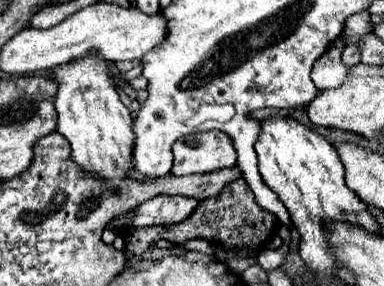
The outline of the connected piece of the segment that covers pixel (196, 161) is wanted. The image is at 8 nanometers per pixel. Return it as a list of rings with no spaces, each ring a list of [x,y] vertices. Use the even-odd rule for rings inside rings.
[[[220,131],[192,133],[174,143],[172,175],[210,173],[236,165],[236,151],[228,135]]]

